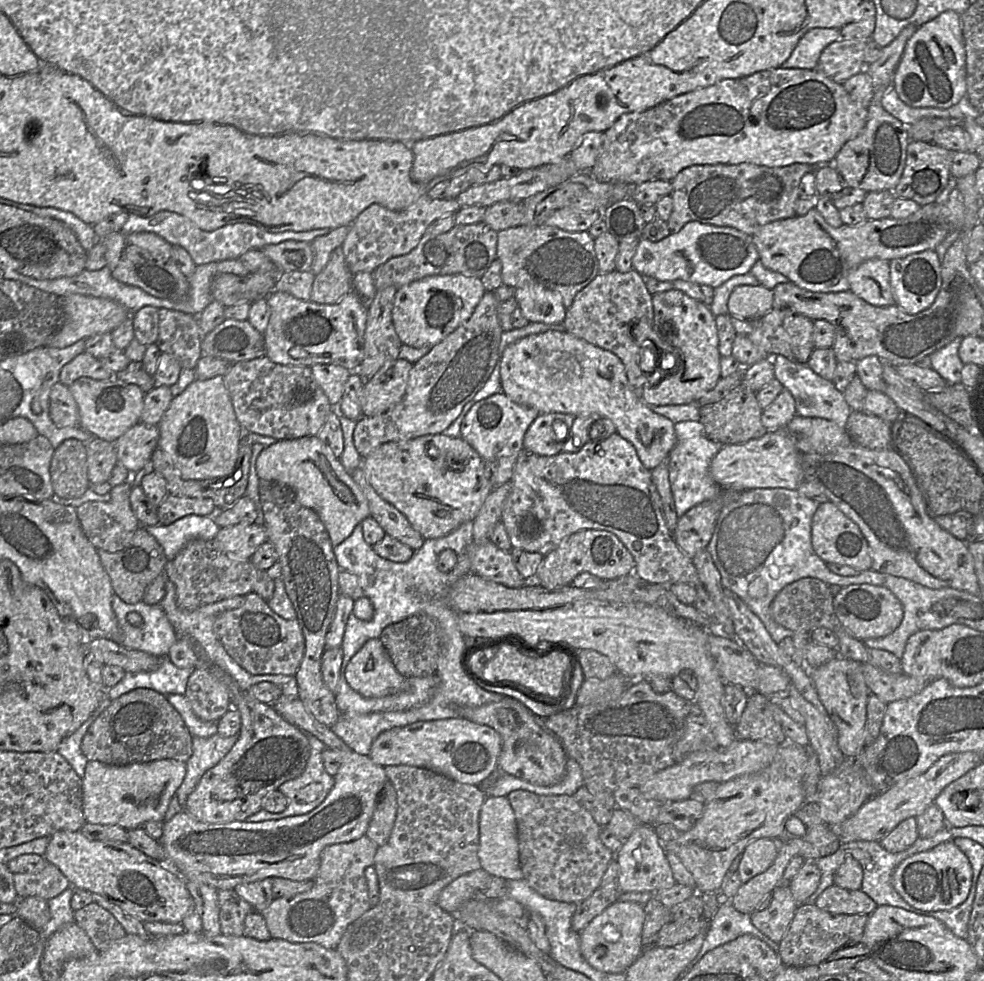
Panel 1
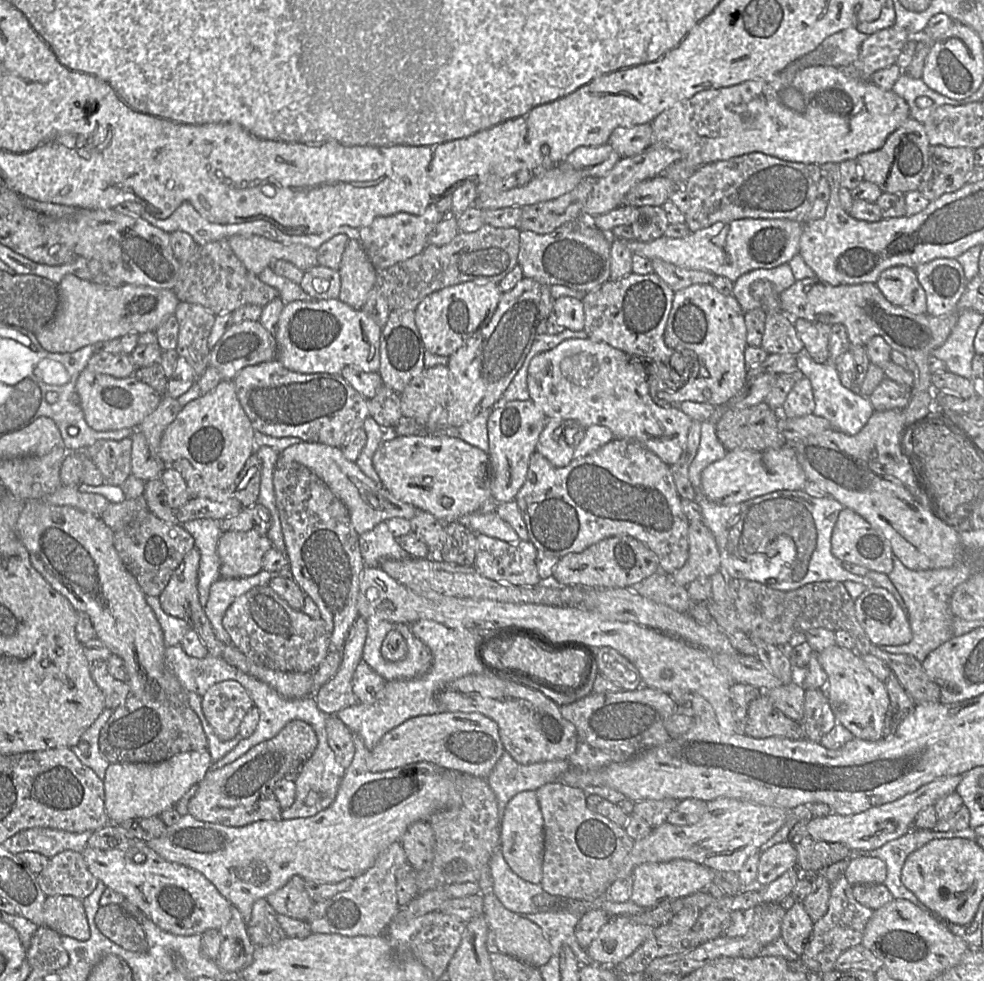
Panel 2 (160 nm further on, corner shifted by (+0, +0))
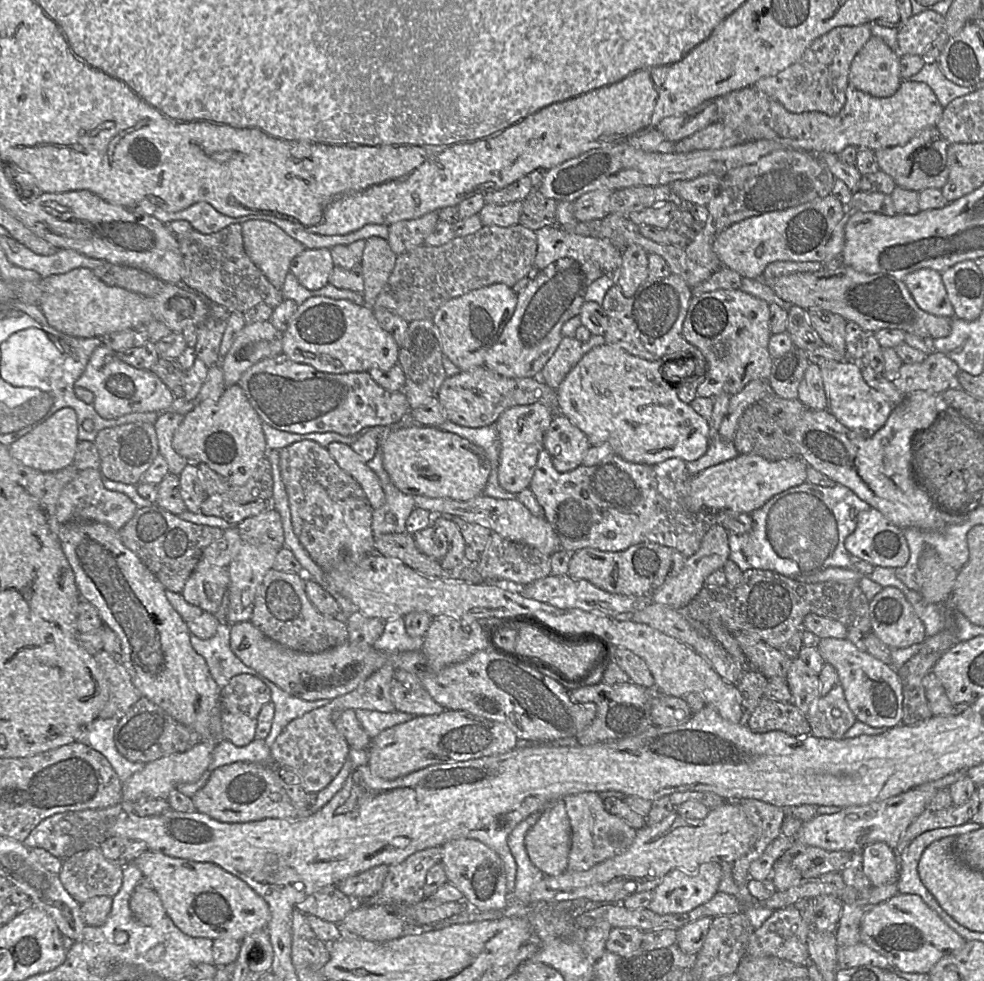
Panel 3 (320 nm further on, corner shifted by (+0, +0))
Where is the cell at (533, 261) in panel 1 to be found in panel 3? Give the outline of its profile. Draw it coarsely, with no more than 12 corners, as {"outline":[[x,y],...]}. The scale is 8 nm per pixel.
{"outline":[[550,225],[535,231],[535,271],[562,258],[616,281],[622,249]]}

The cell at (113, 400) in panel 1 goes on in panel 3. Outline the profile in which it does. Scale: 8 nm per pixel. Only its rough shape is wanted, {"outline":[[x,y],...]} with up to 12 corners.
{"outline":[[101,344],[75,382],[104,419],[175,400],[150,370]]}

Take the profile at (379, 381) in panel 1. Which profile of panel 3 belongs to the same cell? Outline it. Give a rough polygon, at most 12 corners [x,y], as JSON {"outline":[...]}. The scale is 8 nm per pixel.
{"outline":[[485,367],[442,383],[447,421],[493,425],[514,406],[560,415],[556,390]]}

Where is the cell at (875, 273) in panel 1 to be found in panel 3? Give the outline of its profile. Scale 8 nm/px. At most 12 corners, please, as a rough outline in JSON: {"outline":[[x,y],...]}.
{"outline":[[940,272],[902,280],[922,310],[955,317]]}

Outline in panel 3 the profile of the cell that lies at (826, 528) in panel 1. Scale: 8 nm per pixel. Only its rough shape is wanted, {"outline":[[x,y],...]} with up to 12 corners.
{"outline":[[878,510],[857,516],[844,547],[872,566],[906,565],[904,530]]}

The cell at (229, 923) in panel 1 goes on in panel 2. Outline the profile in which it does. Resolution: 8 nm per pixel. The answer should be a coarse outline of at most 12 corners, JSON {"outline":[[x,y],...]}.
{"outline":[[265,900],[252,906],[247,934],[256,946],[286,938]]}

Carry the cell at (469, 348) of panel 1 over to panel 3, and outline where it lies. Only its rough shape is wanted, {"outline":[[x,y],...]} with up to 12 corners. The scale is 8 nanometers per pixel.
{"outline":[[595,263],[535,271],[486,369],[530,378],[578,316]]}

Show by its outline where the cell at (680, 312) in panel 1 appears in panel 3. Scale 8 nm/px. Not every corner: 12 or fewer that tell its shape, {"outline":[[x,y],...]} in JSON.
{"outline":[[693,295],[683,336],[705,356],[697,397],[769,378],[770,304]]}

